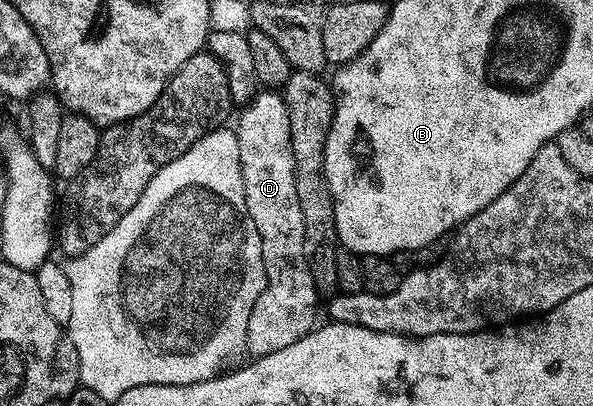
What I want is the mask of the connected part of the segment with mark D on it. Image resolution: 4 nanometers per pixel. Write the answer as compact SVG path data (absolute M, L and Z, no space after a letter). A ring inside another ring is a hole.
M260 90L239 112L240 121L234 124L234 131L240 151L244 201L262 242L262 262L266 270L264 293L254 302L248 323L247 351L258 357L291 346L317 327L318 293L306 248L304 252L302 206L298 206L290 114L284 97L276 90Z

